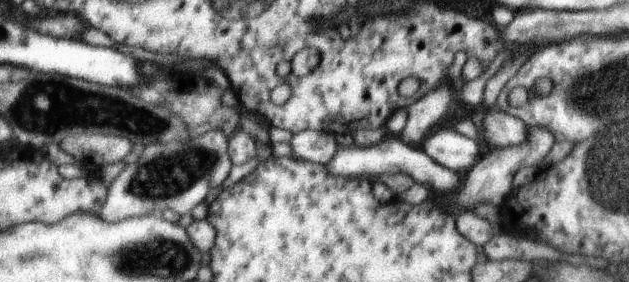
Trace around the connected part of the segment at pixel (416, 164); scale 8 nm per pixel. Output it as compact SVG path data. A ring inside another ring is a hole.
M390 135L386 139L382 139L380 143L370 147L340 145L336 155L330 158L326 167L328 167L330 175L344 177L344 179L348 179L348 177L375 178L384 174L400 173L402 171L402 173L412 175L416 181L424 184L428 183L436 191L436 194L440 196L445 196L448 191L454 191L458 181L460 181L460 177L454 171L448 171L446 167L434 163L428 155L424 155L420 151L420 148L415 149L412 146L406 145L406 143L400 141L398 136L390 139Z

